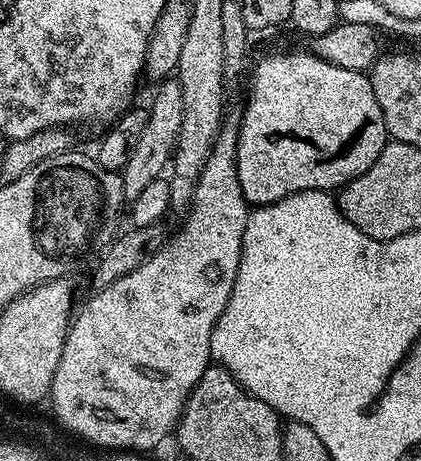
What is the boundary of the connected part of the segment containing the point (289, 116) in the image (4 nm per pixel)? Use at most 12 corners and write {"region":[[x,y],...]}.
{"region":[[308,49],[253,70],[250,207],[340,191],[387,135],[369,74]]}

